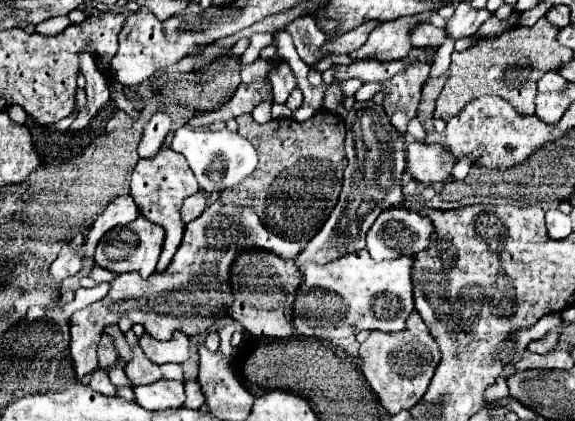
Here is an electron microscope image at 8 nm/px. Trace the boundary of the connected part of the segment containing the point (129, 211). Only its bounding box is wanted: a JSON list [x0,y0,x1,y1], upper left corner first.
[81,195,141,257]

